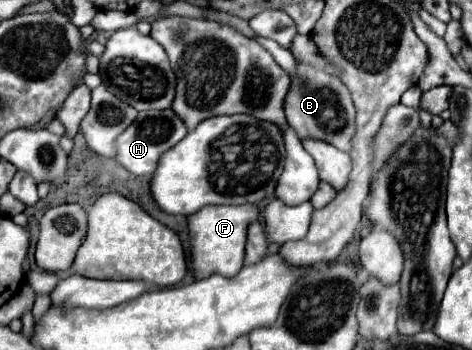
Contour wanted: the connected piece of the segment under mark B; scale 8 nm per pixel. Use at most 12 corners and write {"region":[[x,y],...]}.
{"region":[[297,65],[287,121],[299,139],[351,151],[355,105],[323,71]]}

